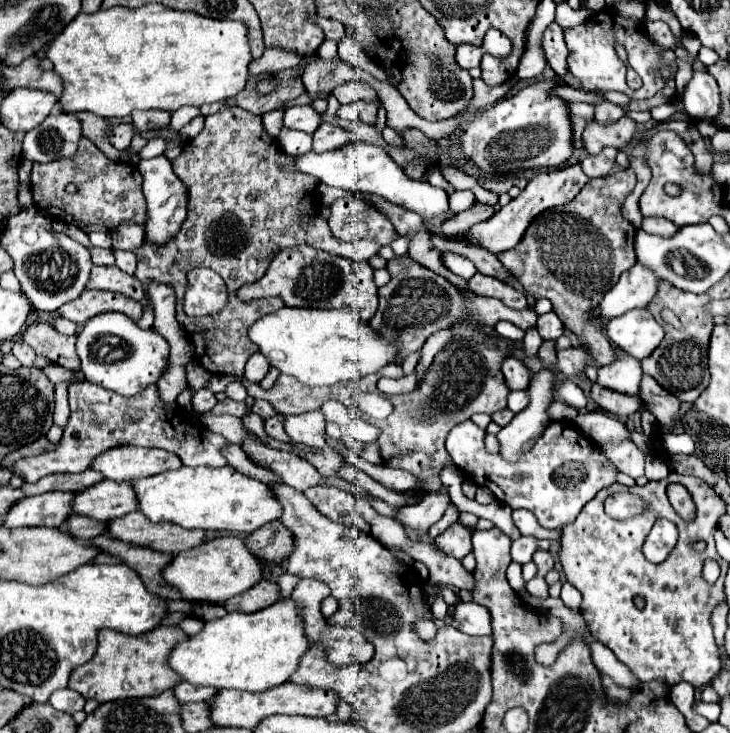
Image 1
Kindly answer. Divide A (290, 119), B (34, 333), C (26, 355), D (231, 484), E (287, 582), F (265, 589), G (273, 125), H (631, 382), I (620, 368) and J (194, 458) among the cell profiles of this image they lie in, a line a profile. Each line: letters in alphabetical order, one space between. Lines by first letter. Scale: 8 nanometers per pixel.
A
B
C
D
E
F
G
H I
J

